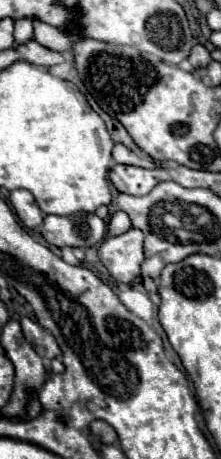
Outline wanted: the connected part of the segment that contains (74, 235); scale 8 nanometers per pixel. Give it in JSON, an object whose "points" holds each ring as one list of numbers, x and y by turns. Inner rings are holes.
{"points":[[78,212,72,216,46,216,42,236,48,244,64,248,88,248,106,238,106,222,96,214]]}

